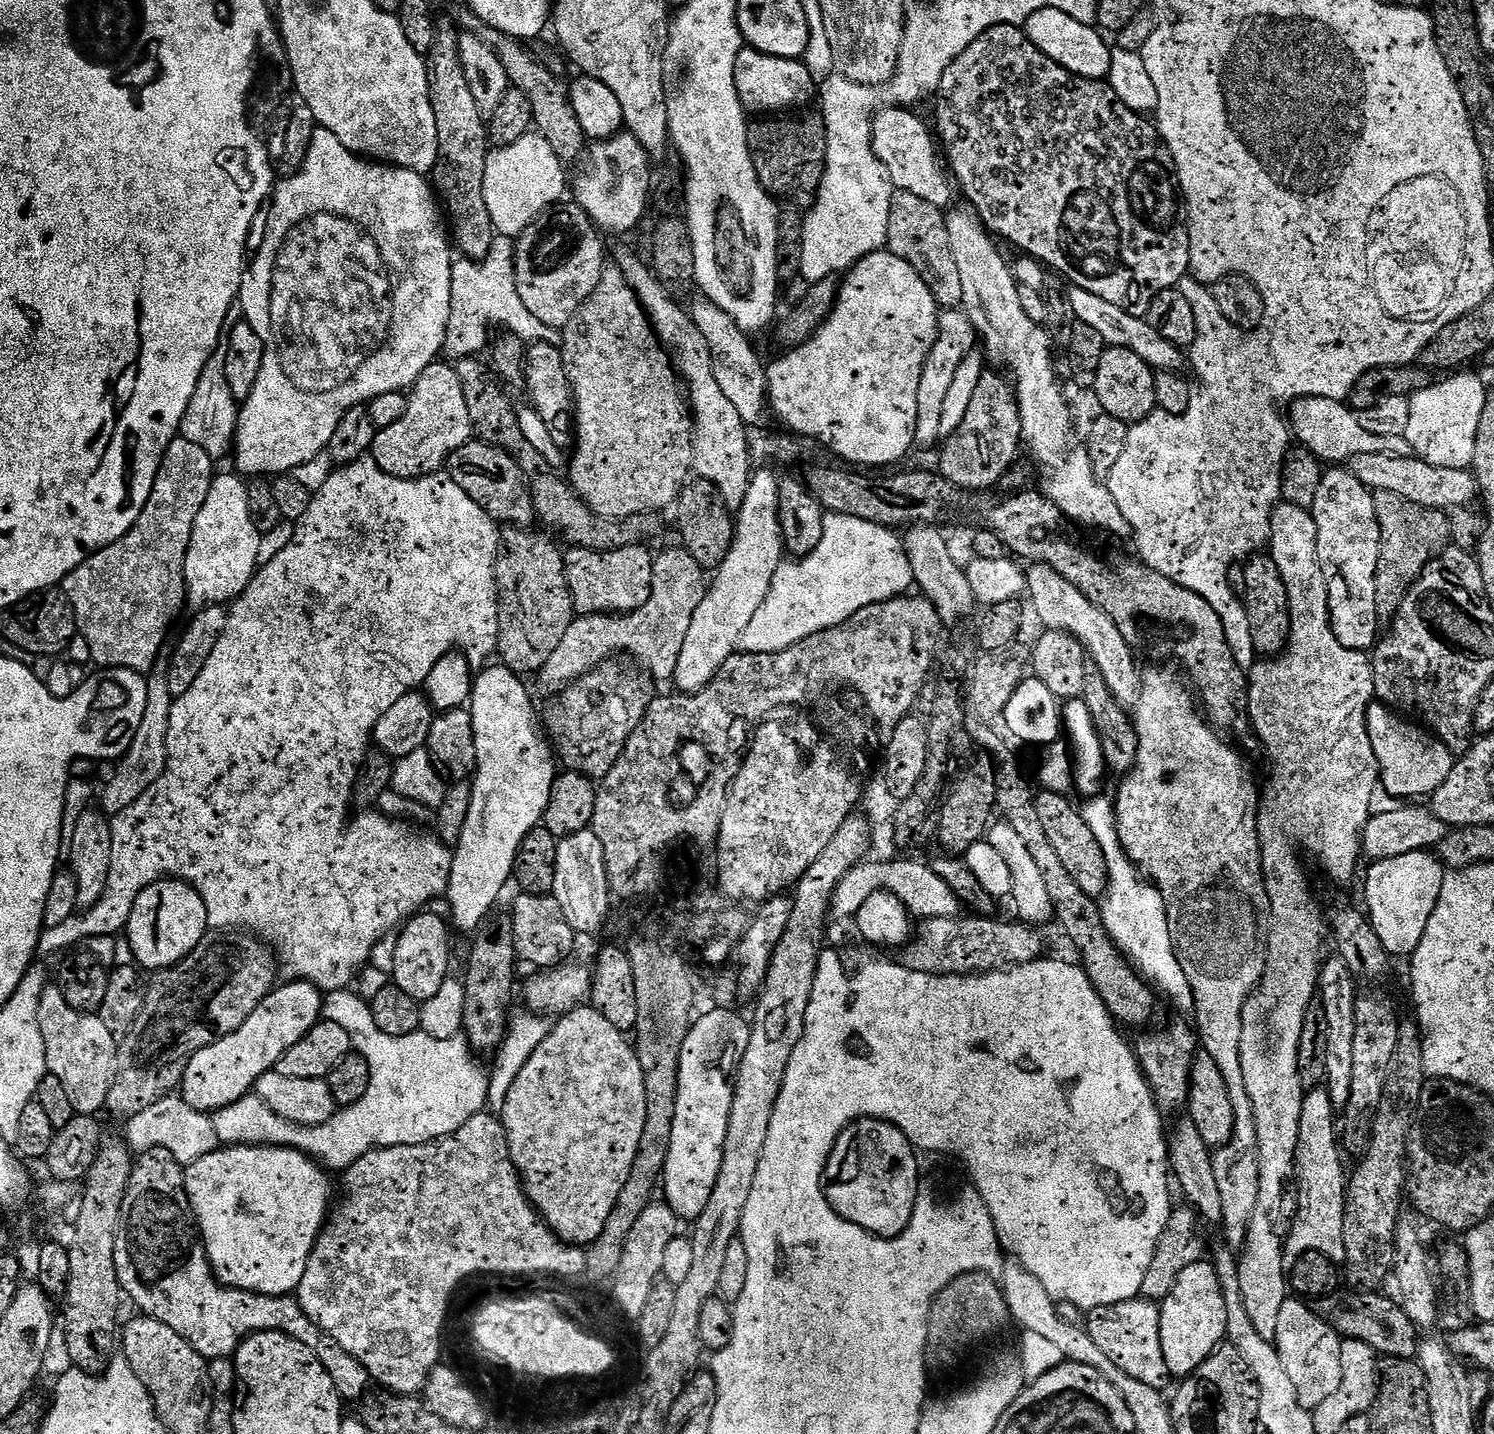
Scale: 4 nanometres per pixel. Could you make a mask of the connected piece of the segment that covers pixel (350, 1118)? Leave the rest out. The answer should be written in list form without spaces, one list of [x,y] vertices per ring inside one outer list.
[[[343,988],[337,992],[327,993],[324,996],[322,1016],[330,1022],[338,1022],[338,1026],[342,1026],[342,1030],[350,1034],[353,1049],[368,1060],[372,1079],[370,1090],[366,1090],[366,1094],[362,1094],[358,1102],[354,1102],[349,1108],[340,1108],[333,1114],[331,1120],[322,1122],[318,1126],[295,1124],[274,1114],[274,1110],[270,1110],[270,1106],[266,1106],[266,1102],[262,1102],[260,1096],[255,1094],[243,1096],[238,1102],[211,1113],[214,1130],[218,1134],[221,1145],[259,1144],[269,1148],[293,1148],[312,1157],[329,1173],[342,1174],[347,1168],[354,1166],[354,1162],[358,1162],[362,1154],[370,1154],[376,1148],[414,1146],[431,1140],[441,1140],[443,1136],[453,1136],[463,1124],[470,1122],[470,1118],[474,1118],[474,1114],[485,1111],[486,1105],[493,1113],[500,1113],[502,1106],[506,1106],[506,1094],[510,1094],[510,1086],[514,1086],[514,1078],[518,1078],[518,1070],[522,1070],[522,1066],[530,1062],[530,1054],[534,1054],[538,1046],[542,1046],[550,1027],[549,1021],[544,1021],[540,1017],[543,1015],[540,1014],[513,1015],[508,1032],[504,1035],[504,1043],[495,1053],[496,1065],[493,1066],[492,1077],[488,1080],[483,1066],[476,1061],[477,1053],[463,1035],[454,1038],[430,1038],[421,1031],[405,1036],[382,1034],[382,1030],[378,1030],[378,1022],[374,1022],[371,1003],[352,991]]]

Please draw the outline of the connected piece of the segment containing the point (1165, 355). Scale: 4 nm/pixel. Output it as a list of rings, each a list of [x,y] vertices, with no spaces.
[[[1073,287],[1071,291],[1068,300],[1072,303],[1075,319],[1081,324],[1090,326],[1090,330],[1097,332],[1104,339],[1105,345],[1134,350],[1134,354],[1138,354],[1138,358],[1142,358],[1142,362],[1149,364],[1153,370],[1181,371],[1180,363],[1185,363],[1185,353],[1181,349],[1175,348],[1170,342],[1166,342],[1166,338],[1162,338],[1162,334],[1158,334],[1158,330],[1154,330],[1154,326],[1150,326],[1145,317],[1137,316],[1135,312],[1122,310],[1118,306],[1112,305],[1111,302],[1090,294],[1090,290]]]

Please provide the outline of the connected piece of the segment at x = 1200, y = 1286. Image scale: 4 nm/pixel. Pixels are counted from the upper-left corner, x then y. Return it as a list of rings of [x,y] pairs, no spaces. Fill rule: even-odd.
[[[1207,1259],[1186,1266],[1174,1282],[1174,1290],[1159,1305],[1160,1333],[1162,1334],[1162,1358],[1166,1358],[1166,1370],[1169,1377],[1189,1376],[1210,1354],[1225,1343],[1226,1302],[1221,1290],[1221,1282],[1216,1273],[1215,1263]]]

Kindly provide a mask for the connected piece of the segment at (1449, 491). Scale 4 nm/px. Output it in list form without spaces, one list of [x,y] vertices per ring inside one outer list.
[[[1358,454],[1350,461],[1350,470],[1362,486],[1371,488],[1373,493],[1389,492],[1406,498],[1406,502],[1418,502],[1418,506],[1451,510],[1469,507],[1477,499],[1476,479],[1466,468],[1443,468],[1411,456],[1391,456],[1390,454]]]

